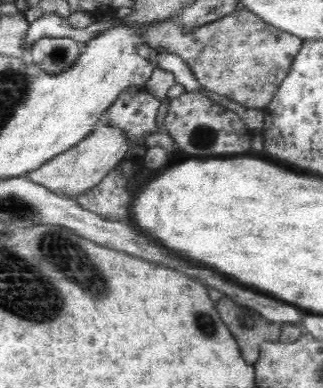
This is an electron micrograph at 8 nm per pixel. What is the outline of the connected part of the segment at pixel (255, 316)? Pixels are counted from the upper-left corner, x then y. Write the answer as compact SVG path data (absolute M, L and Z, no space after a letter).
M222 297L215 306L225 325L236 338L244 360L250 364L259 360L263 343L280 341L281 324L267 321L260 313L240 306L227 297Z

